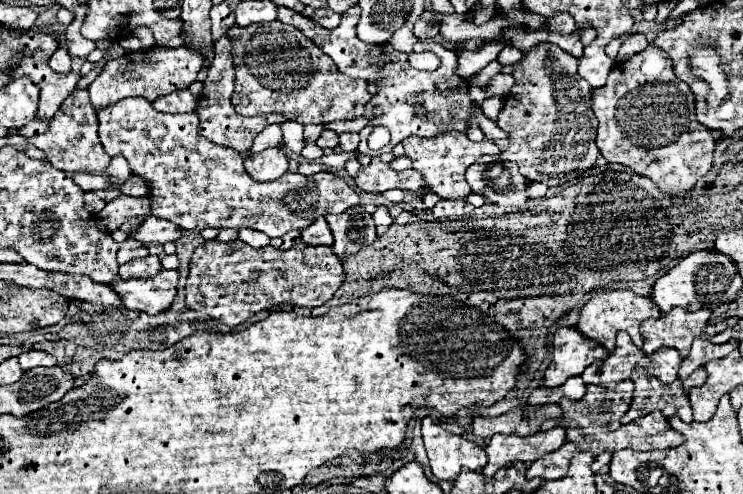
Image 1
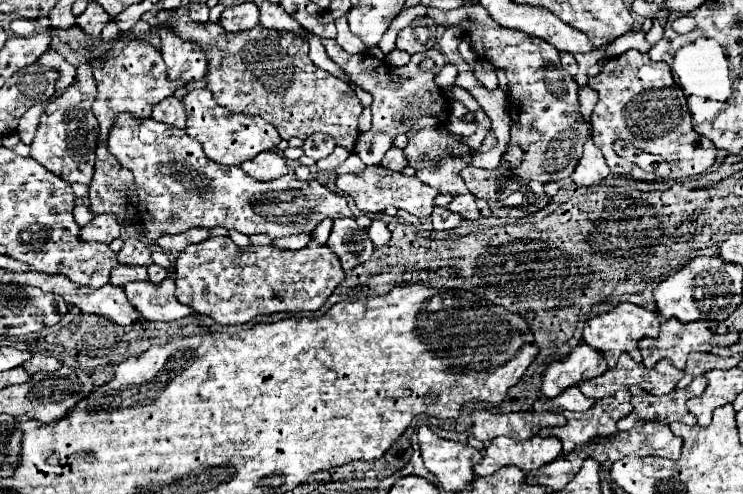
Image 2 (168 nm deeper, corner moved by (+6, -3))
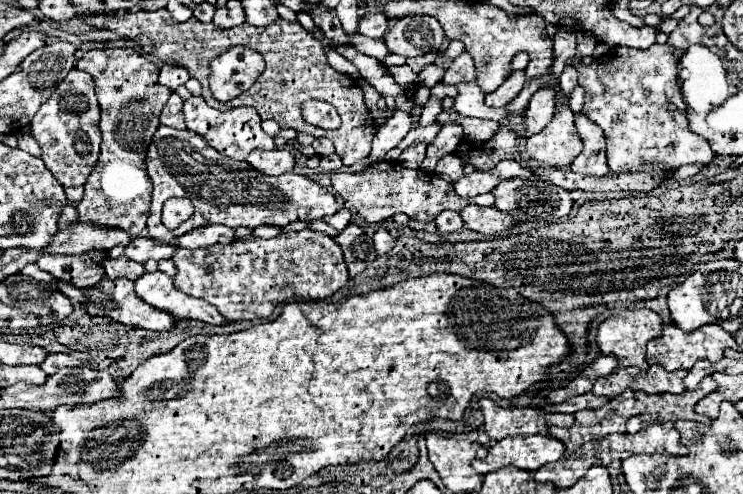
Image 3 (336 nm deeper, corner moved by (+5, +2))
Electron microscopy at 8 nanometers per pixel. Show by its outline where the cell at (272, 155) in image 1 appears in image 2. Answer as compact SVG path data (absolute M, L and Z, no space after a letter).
M260 152L256 158L242 162L240 168L256 180L276 180L288 174L286 160L276 152Z

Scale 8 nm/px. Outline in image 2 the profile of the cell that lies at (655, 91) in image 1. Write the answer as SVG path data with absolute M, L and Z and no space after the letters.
M628 50L618 58L610 58L602 64L602 70L588 80L590 88L598 92L598 104L592 112L592 138L596 142L596 146L600 146L608 168L614 174L626 174L632 176L636 180L648 180L652 176L646 176L646 172L642 168L638 168L636 164L626 162L624 158L616 156L616 152L612 150L614 140L624 138L628 142L632 142L636 148L650 152L650 154L660 154L668 164L672 174L668 176L668 180L682 180L682 178L690 178L696 174L706 172L714 160L716 160L716 146L712 146L712 142L700 134L694 132L692 128L692 118L688 114L688 106L686 106L686 98L682 94L682 90L674 84L670 68L664 62L654 62L648 54L642 54L638 50Z

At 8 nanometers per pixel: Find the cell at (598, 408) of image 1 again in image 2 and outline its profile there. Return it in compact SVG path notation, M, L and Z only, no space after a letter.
M620 388L616 392L616 396L608 396L608 398L600 398L596 400L596 404L586 410L586 412L564 412L568 424L564 428L542 428L540 430L540 436L556 436L560 442L562 442L562 454L570 454L578 444L586 444L590 442L592 438L598 438L598 436L612 436L618 432L616 424L620 418L628 416L632 412L632 404L630 404L630 392L628 388Z

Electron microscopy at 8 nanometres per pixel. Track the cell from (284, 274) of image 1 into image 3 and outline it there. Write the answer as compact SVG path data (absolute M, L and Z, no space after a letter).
M309 229L273 239L245 237L227 245L209 245L195 251L177 247L173 261L177 265L175 287L185 295L215 305L227 321L265 319L279 303L287 303L295 297L323 301L349 279L341 247L329 235Z

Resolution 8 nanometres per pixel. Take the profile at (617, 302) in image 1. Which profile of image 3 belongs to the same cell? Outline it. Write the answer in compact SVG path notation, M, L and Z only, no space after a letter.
M647 307L627 309L625 315L611 315L605 321L601 321L601 325L597 327L597 345L605 355L613 353L619 359L619 367L635 365L641 371L645 371L645 369L649 369L649 365L645 361L645 345L653 337L659 337L661 329L663 329L663 321L655 311L651 311Z

